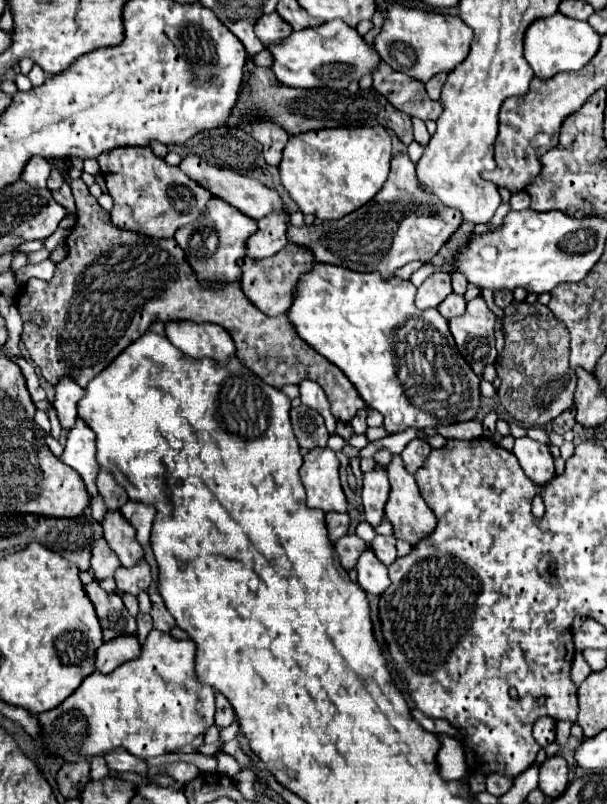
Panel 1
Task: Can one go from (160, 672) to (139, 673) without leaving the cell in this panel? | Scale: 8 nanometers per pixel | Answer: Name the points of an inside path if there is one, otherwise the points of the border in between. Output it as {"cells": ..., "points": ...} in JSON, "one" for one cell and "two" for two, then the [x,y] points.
{"cells":"one","points":[[156,660],[139,667]]}

